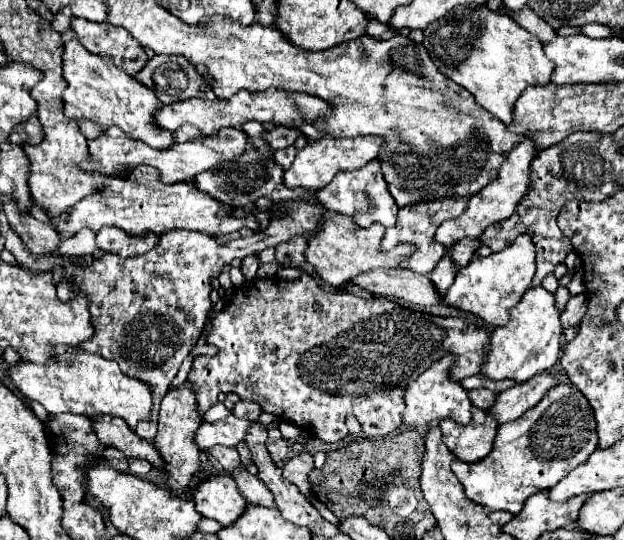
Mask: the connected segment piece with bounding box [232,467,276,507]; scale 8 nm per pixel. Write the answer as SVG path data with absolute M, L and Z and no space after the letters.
M242 467L240 471L236 471L236 475L232 475L236 485L238 485L238 491L242 493L242 497L248 501L248 503L254 503L254 505L262 505L262 507L276 507L274 499L272 499L272 493L268 491L268 487L264 487L264 483L260 483L260 479L256 475L250 475L246 471L246 467Z

